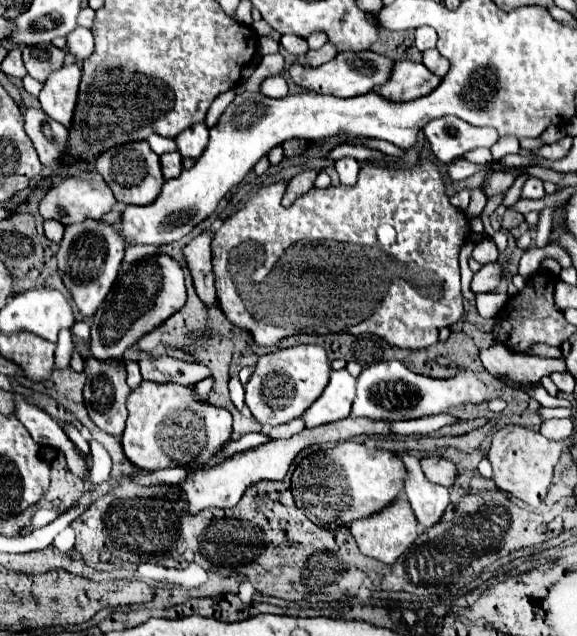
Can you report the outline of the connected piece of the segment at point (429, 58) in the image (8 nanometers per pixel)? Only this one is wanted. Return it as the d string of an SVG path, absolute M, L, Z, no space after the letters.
M435 48L423 52L423 64L425 64L433 74L439 74L439 76L445 76L447 70L449 70L449 60L443 58Z

